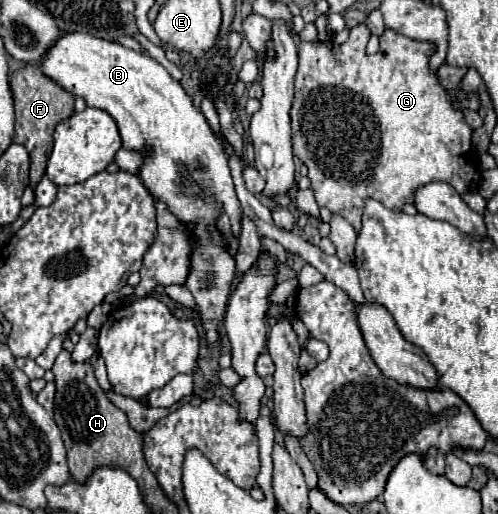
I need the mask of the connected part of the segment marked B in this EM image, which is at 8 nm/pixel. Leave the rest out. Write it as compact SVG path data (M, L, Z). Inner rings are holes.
M66 33L54 49L46 55L46 61L42 61L42 71L54 79L58 85L62 85L66 91L70 91L74 97L84 97L88 107L96 107L106 111L118 125L122 147L124 149L142 149L144 145L152 145L154 153L146 157L144 167L140 169L140 179L150 191L152 197L162 199L168 209L182 221L194 227L194 251L192 251L192 265L190 265L190 277L186 279L186 287L196 299L196 305L200 309L200 317L204 321L204 331L208 337L208 343L214 345L218 341L218 323L224 319L224 311L228 305L228 293L230 293L230 281L234 277L234 259L226 253L224 237L214 229L214 219L220 211L226 211L234 235L240 233L240 215L242 209L238 205L238 197L234 193L234 183L228 169L228 157L218 143L214 131L206 123L200 109L192 105L192 99L186 95L184 87L170 77L170 73L150 55L136 53L132 49L126 49L118 43L90 37L88 33ZM196 165L202 165L204 169L198 171Z

